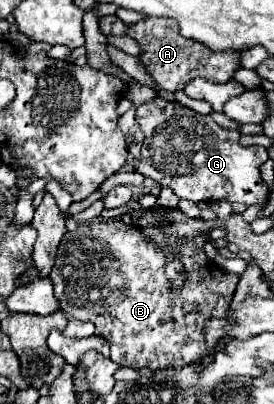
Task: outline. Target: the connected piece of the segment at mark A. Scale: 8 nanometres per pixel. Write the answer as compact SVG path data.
M147 16L145 20L129 26L127 36L135 38L139 42L139 62L145 66L145 70L153 76L155 80L155 92L167 90L167 92L177 92L187 86L193 78L205 78L209 82L229 82L233 80L235 70L239 68L239 54L227 50L227 52L213 52L207 46L181 38L177 32L177 22L169 18L151 18Z

